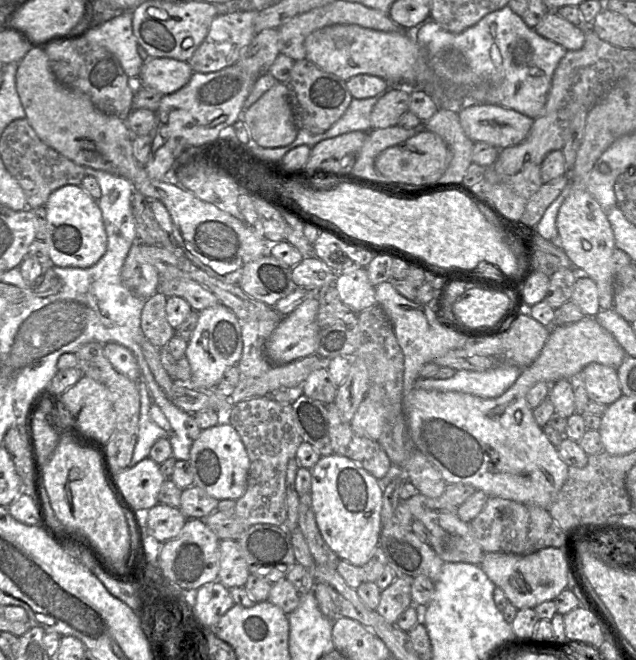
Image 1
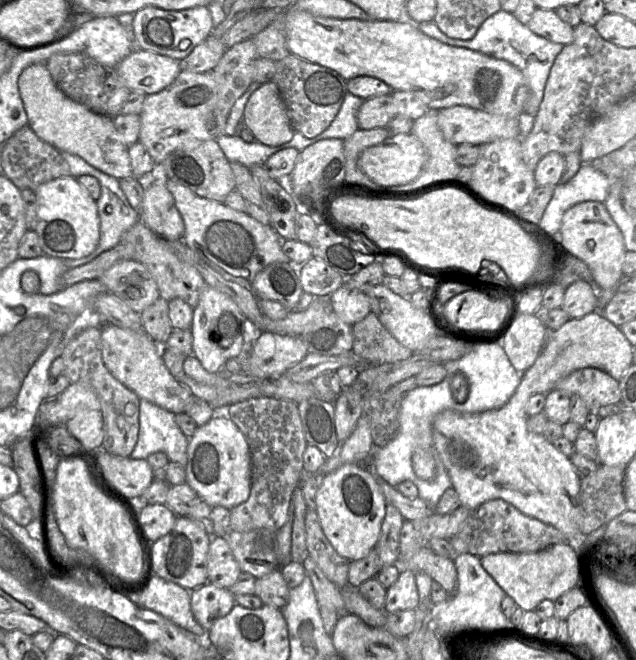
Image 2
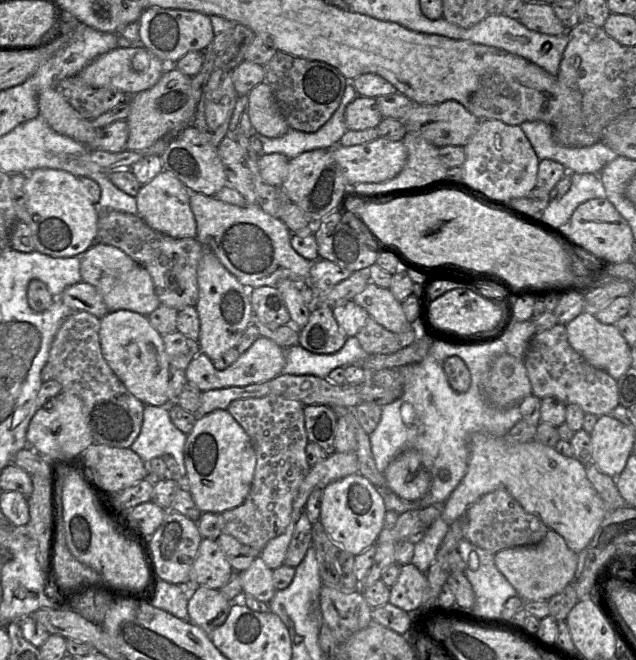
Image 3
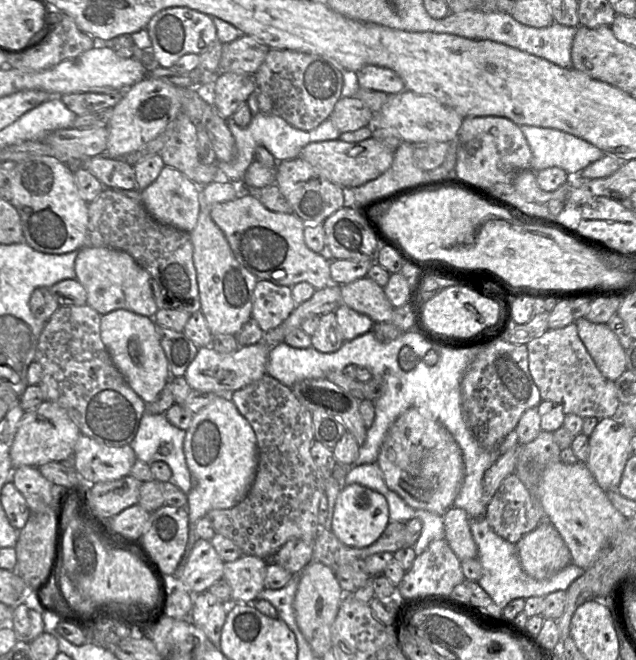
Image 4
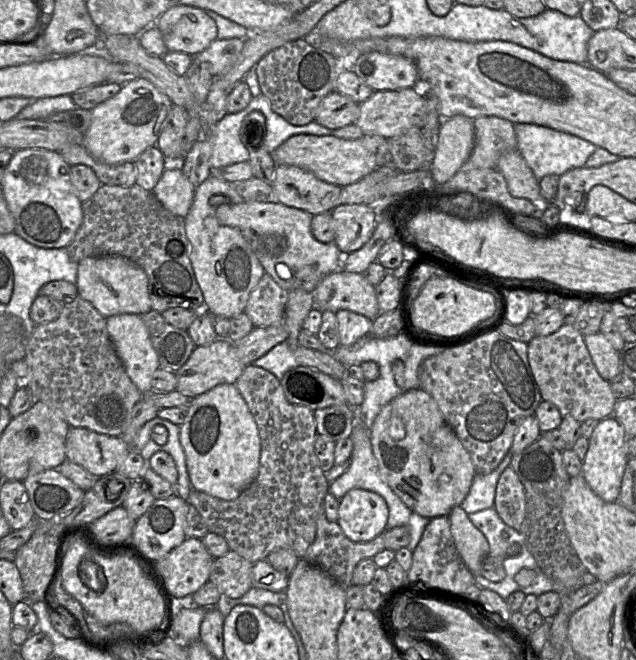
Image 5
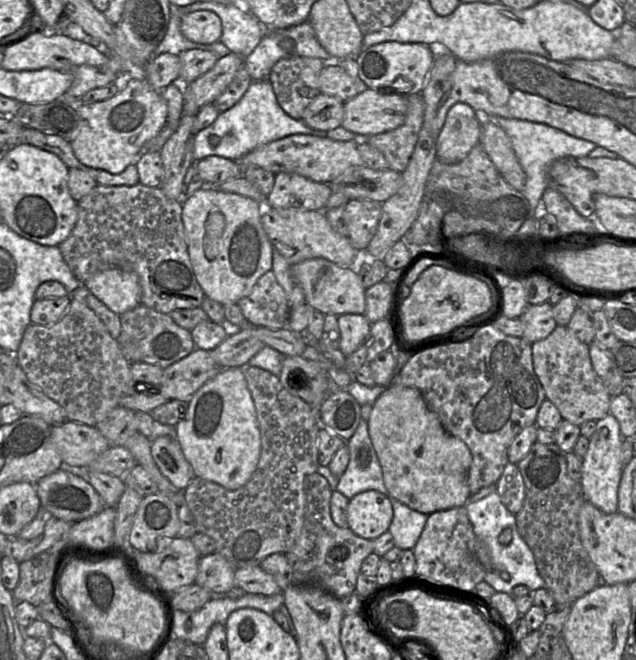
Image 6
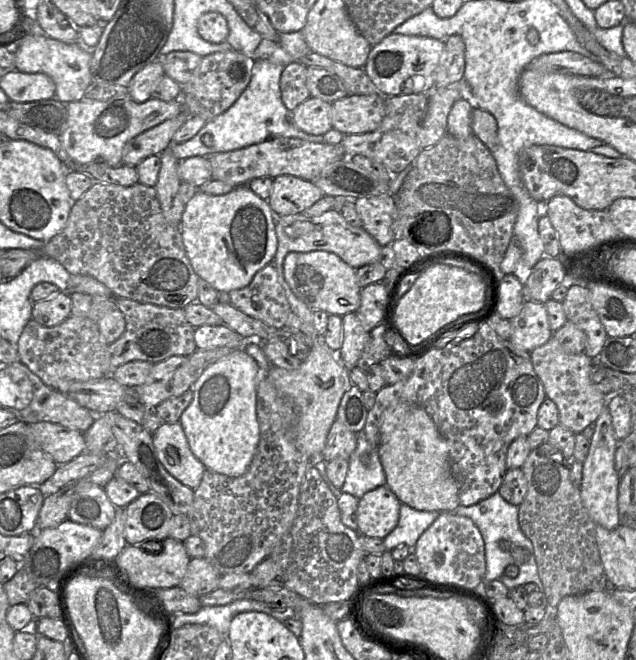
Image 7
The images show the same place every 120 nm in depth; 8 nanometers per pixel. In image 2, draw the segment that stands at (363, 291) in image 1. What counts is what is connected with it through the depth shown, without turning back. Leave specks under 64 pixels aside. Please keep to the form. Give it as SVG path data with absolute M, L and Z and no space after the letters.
M345 282L329 297L331 310L345 323L353 326L371 312L366 293L349 287Z

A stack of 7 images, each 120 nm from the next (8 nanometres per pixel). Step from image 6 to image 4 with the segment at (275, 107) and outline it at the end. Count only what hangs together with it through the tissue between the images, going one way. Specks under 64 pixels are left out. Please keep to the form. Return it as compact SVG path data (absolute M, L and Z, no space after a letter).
M258 112L252 116L249 125L246 127L239 127L232 121L231 117L226 121L236 143L237 155L231 162L217 161L216 164L220 172L228 177L232 184L243 184L246 170L254 161L254 150L259 145L264 146L280 162L297 158L302 148L311 142L337 140L340 137L340 131L333 125L329 118L310 131L303 131L291 126L274 112Z

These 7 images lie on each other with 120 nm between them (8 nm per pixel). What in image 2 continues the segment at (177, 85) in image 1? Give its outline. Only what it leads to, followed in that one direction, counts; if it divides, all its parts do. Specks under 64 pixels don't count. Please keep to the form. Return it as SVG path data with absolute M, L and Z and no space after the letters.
M140 49L125 57L115 71L131 92L149 95L171 85L182 70L178 60Z

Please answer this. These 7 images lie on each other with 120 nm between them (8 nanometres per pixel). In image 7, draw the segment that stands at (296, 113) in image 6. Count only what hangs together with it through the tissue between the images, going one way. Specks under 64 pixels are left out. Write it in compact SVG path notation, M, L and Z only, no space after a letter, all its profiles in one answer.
M292 62L281 73L281 99L290 112L310 97L306 86L306 70L307 67L304 64Z

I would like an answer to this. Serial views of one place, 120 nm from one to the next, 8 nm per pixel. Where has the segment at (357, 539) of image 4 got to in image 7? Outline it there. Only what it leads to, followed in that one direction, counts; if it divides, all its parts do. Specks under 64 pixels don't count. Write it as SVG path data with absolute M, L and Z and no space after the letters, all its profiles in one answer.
M386 485L366 492L358 502L360 535L384 539L398 524L401 502Z

